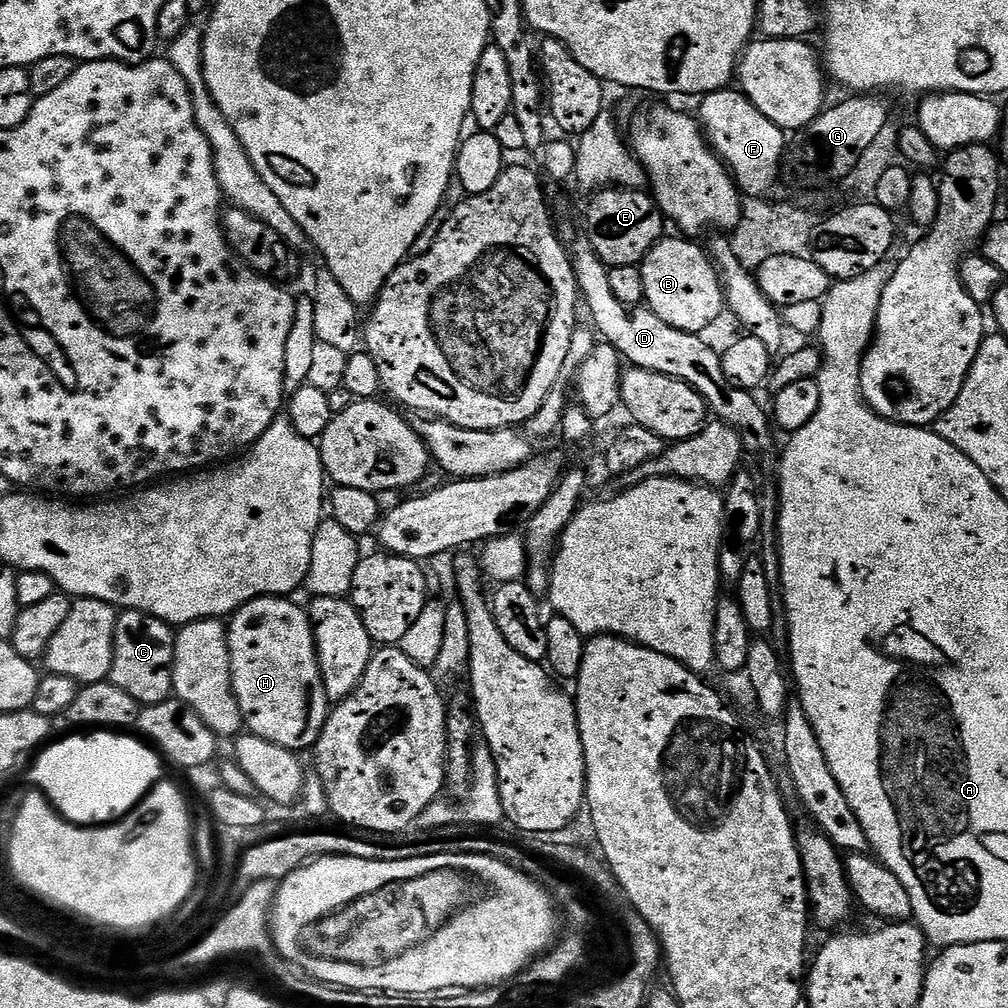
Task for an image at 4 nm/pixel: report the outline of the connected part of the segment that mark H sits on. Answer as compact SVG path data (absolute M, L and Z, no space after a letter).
M259 596L242 605L227 621L228 653L232 667L232 693L240 707L244 728L266 742L274 742L291 752L311 749L328 721L330 701L320 677L316 657L316 639L312 636L312 621L307 611L295 604L295 599L282 596Z

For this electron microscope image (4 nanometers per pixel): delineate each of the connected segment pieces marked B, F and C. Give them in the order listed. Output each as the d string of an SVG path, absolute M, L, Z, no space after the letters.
M662 238L658 241L639 265L644 287L644 304L654 314L658 314L658 318L662 318L662 322L666 322L666 326L674 326L674 330L699 334L706 330L715 319L718 319L721 312L725 311L724 286L720 283L720 274L716 271L712 257L701 245L699 248L698 245L691 244L688 241L691 239L688 238L680 238L684 240L668 239Z
M732 86L707 93L699 104L698 119L708 145L732 173L741 193L748 200L779 197L776 195L780 192L780 163L786 160L784 129L770 122L748 96Z
M133 608L121 611L116 618L110 682L126 690L141 706L161 704L173 695L172 663L176 637L173 625Z

